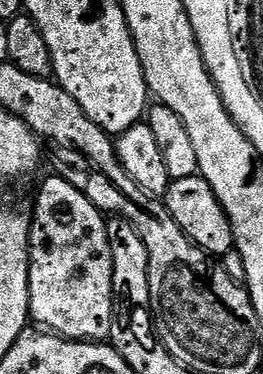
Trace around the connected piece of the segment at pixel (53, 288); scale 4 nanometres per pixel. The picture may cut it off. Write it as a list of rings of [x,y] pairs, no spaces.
[[[63,174],[52,175],[40,187],[40,196],[36,199],[36,211],[32,217],[32,244],[30,245],[30,305],[28,313],[33,324],[47,329],[49,332],[63,335],[66,339],[81,341],[104,341],[112,334],[112,251],[108,247],[108,225],[105,216],[82,192],[74,189],[70,181],[64,179]]]

